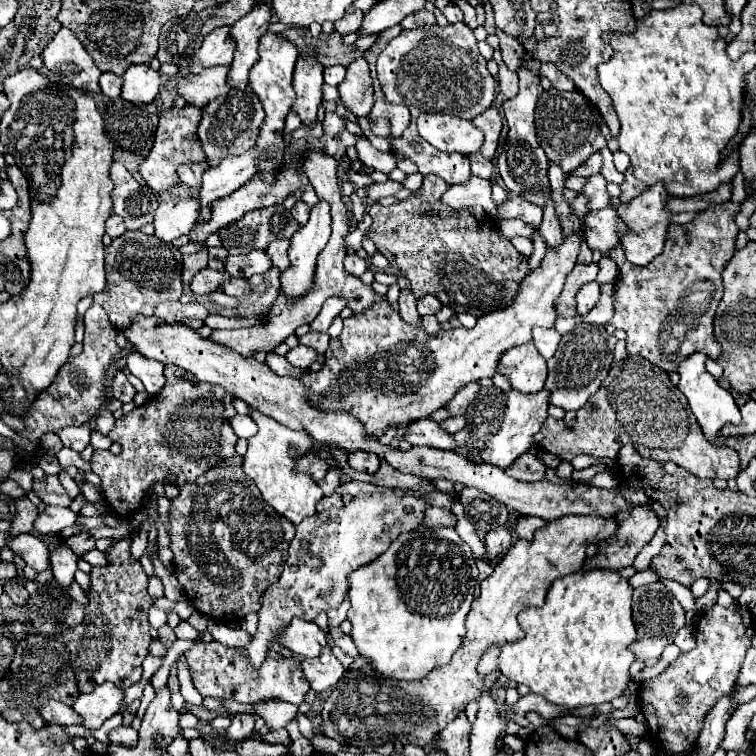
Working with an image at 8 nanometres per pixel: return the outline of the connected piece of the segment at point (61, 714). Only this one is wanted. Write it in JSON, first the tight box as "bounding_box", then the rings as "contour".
{"bounding_box":[40,702,82,726],"contour":[[[48,702],[40,708],[40,714],[46,722],[56,722],[64,726],[82,726],[80,714],[76,714],[70,706],[64,706],[60,702]]]}

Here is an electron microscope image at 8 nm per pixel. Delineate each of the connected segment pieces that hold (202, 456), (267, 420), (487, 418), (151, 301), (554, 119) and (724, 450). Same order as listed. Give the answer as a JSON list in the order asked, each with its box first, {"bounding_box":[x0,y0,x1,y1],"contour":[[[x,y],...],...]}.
[{"bounding_box":[90,364,238,516],"contour":[[[174,364],[166,366],[164,376],[166,376],[166,384],[160,390],[160,394],[154,394],[152,398],[148,398],[146,404],[136,406],[130,414],[124,414],[122,420],[116,420],[114,430],[108,434],[110,440],[122,446],[122,452],[112,454],[112,452],[96,450],[90,460],[92,472],[96,472],[102,478],[102,492],[106,502],[120,516],[128,516],[128,512],[136,512],[144,504],[148,492],[156,482],[162,484],[168,482],[176,486],[182,486],[186,482],[196,482],[196,478],[200,478],[212,464],[220,462],[222,458],[234,456],[234,446],[238,438],[228,424],[228,418],[236,414],[232,406],[234,396],[226,390],[220,390],[218,386],[196,382],[191,372]]]},{"bounding_box":[244,408,324,524],"contour":[[[250,408],[250,418],[258,424],[258,434],[248,438],[248,452],[244,456],[244,474],[256,482],[262,498],[282,516],[292,520],[294,524],[300,524],[304,516],[310,516],[316,512],[316,504],[324,496],[320,492],[320,486],[312,480],[312,474],[298,472],[296,462],[306,456],[306,452],[312,448],[312,440],[304,430],[290,430],[272,420],[270,416],[264,416]]]},{"bounding_box":[454,386,548,468],"contour":[[[492,386],[480,388],[474,402],[466,410],[466,428],[454,434],[458,442],[458,454],[466,456],[472,462],[490,462],[500,468],[508,468],[518,456],[522,456],[528,448],[534,446],[532,436],[542,428],[548,418],[548,390],[540,390],[534,394],[516,392],[510,388],[508,392]]]},{"bounding_box":[94,232,182,328],"contour":[[[124,232],[124,236],[114,238],[112,244],[106,246],[106,288],[94,294],[94,302],[106,310],[116,328],[124,328],[132,316],[152,316],[160,302],[178,300],[182,296],[180,274],[182,252],[178,248],[144,232]]]},{"bounding_box":[536,88,606,174],"contour":[[[552,88],[544,92],[536,106],[536,134],[538,142],[544,148],[548,160],[562,168],[564,174],[572,174],[582,166],[590,154],[606,146],[606,138],[600,134],[600,128],[594,124],[592,108],[580,92],[558,92]]]},{"bounding_box":[640,416,740,478],"contour":[[[688,416],[688,436],[684,436],[684,452],[680,448],[672,448],[672,452],[664,452],[664,448],[640,448],[640,456],[650,460],[670,460],[686,468],[698,478],[736,478],[740,472],[740,458],[734,448],[728,446],[712,446],[706,442],[704,434],[694,416]]]}]

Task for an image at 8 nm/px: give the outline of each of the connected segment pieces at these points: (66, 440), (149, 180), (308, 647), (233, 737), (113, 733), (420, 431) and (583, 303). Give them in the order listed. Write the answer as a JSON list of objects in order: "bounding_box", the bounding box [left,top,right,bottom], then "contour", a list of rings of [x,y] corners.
[{"bounding_box":[58,424,90,452],"contour":[[[86,424],[84,426],[68,426],[68,428],[62,428],[58,432],[58,436],[66,448],[82,452],[90,442],[90,428]]]},{"bounding_box":[138,104,206,192],"contour":[[[186,104],[184,108],[172,108],[168,112],[160,114],[160,124],[156,128],[154,144],[148,152],[148,158],[138,166],[140,176],[154,192],[164,192],[164,188],[172,188],[172,184],[178,184],[176,180],[176,168],[180,164],[192,164],[192,162],[206,162],[202,144],[198,140],[198,124],[202,116],[200,106]]]},{"bounding_box":[280,618,328,658],"contour":[[[296,618],[290,622],[280,642],[296,656],[312,658],[312,656],[320,656],[320,650],[328,644],[328,634],[320,630],[316,622],[304,622]]]},{"bounding_box":[224,714,258,744],"contour":[[[236,714],[236,716],[232,718],[232,724],[230,724],[230,728],[226,730],[224,738],[226,738],[228,742],[232,742],[232,744],[236,744],[236,742],[240,742],[240,740],[246,740],[246,738],[252,738],[252,734],[254,734],[254,720],[256,720],[256,718],[258,718],[258,716]]]},{"bounding_box":[108,726,138,748],"contour":[[[120,726],[120,728],[110,730],[108,738],[110,738],[112,744],[122,744],[122,746],[132,748],[138,742],[138,732],[132,726]]]},{"bounding_box":[402,418,456,450],"contour":[[[422,418],[410,424],[410,430],[402,436],[412,446],[432,446],[440,450],[456,450],[456,442],[452,436],[440,428],[438,422],[430,418]]]},{"bounding_box":[576,282,600,316],"contour":[[[598,282],[584,284],[578,290],[578,296],[576,296],[576,300],[578,300],[578,314],[584,316],[586,312],[590,312],[596,306],[598,298],[600,298],[600,284]]]}]

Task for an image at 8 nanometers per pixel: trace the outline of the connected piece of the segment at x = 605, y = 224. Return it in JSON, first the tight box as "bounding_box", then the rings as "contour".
{"bounding_box":[584,206,628,254],"contour":[[[614,206],[588,212],[584,224],[584,238],[588,246],[592,250],[600,250],[602,254],[620,244],[620,232],[628,232],[628,228],[624,228],[624,222],[620,222]]]}

